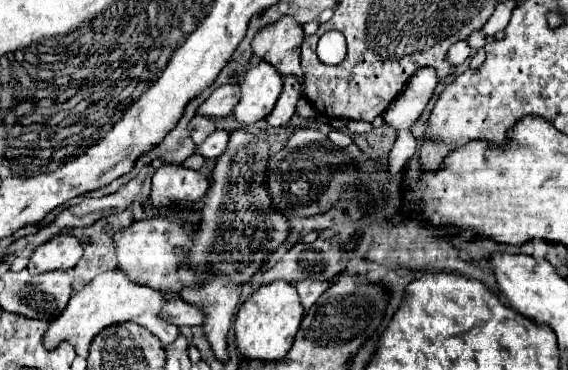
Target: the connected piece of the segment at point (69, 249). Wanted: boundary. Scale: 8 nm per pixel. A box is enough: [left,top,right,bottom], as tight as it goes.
[28,235,82,275]

